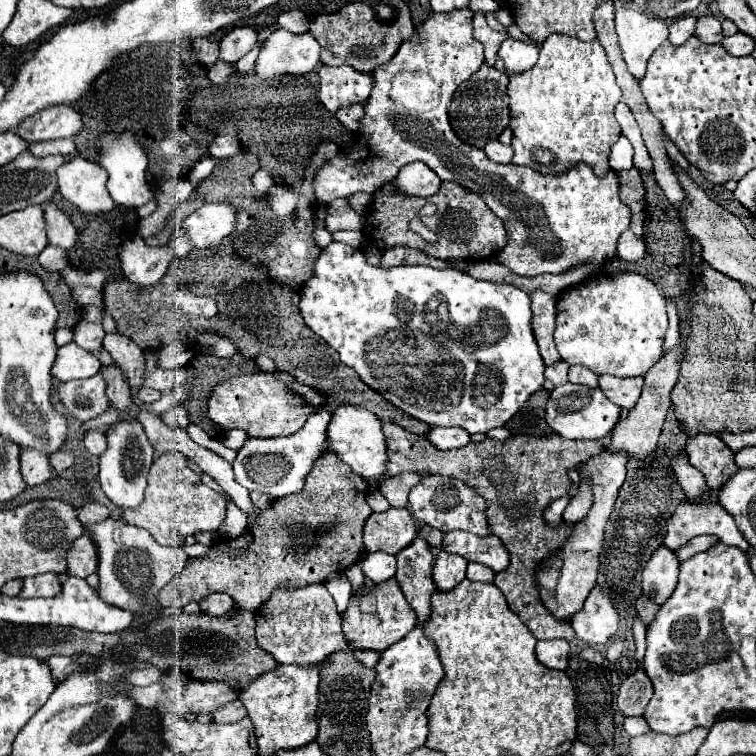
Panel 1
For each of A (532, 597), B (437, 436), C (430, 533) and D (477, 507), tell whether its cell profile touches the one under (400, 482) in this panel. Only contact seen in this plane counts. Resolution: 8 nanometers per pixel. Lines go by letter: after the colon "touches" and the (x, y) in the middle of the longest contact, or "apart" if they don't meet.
A: touches (408, 470)
B: apart
C: apart
D: touches (412, 488)

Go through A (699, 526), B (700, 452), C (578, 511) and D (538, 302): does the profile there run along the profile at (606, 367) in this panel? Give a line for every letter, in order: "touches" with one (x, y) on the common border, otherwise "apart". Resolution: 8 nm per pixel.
A: apart
B: apart
C: apart
D: touches (554, 330)

